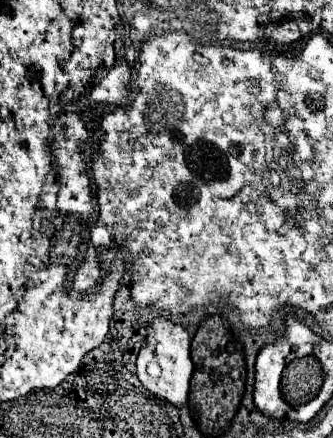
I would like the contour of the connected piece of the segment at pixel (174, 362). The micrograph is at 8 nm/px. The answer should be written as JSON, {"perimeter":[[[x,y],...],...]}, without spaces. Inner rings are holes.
{"perimeter":[[[156,317],[146,327],[146,343],[138,353],[138,379],[140,383],[158,399],[166,399],[174,405],[184,405],[188,399],[190,379],[194,373],[194,365],[190,359],[190,333],[188,325],[174,323],[164,317]]]}

